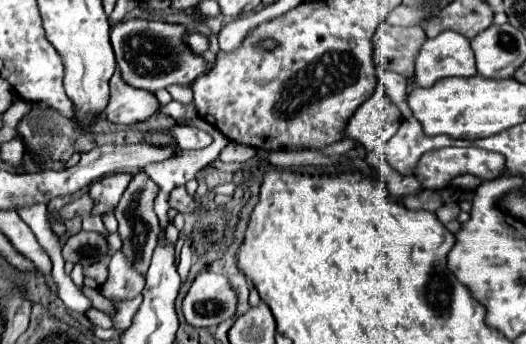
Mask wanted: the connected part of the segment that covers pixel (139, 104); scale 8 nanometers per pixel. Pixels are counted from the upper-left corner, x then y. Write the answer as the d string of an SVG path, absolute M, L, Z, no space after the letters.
M118 69L110 79L109 87L110 99L104 114L112 122L120 122L125 125L142 122L158 106L158 100L156 100L156 96L152 96L152 92L146 92L146 90L126 84Z

